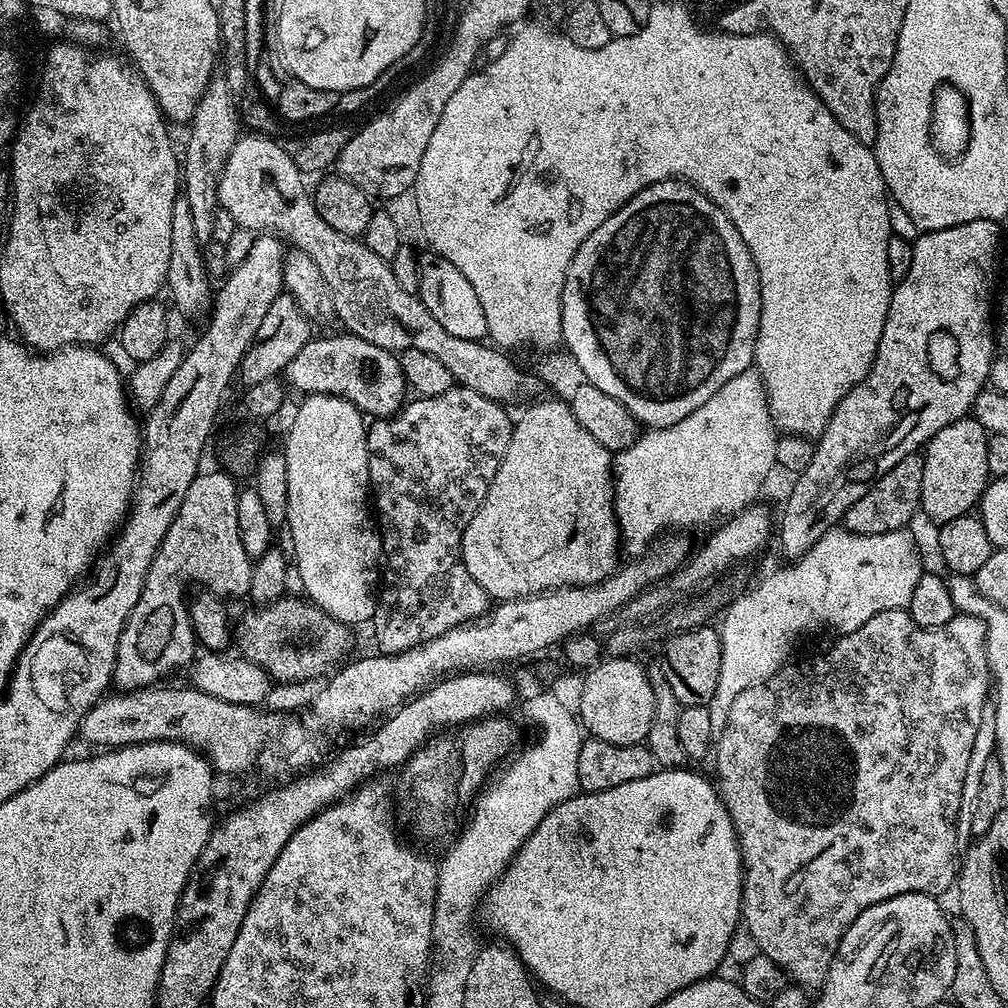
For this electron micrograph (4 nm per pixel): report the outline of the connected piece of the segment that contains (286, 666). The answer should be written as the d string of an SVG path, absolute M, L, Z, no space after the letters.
M285 594L272 604L252 611L256 612L246 613L240 625L235 625L234 644L240 647L237 648L239 655L262 665L273 681L281 685L296 681L316 682L323 672L331 673L345 659L343 656L348 652L349 625L327 616L311 600Z

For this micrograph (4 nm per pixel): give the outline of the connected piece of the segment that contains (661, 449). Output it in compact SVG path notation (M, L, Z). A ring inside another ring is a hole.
M750 367L742 374L738 374L734 378L730 378L730 382L726 382L726 386L722 386L722 390L718 390L718 394L714 394L714 398L710 398L710 402L706 402L702 406L698 406L698 410L694 410L694 414L690 414L686 418L682 418L682 422L678 422L669 428L653 428L645 431L637 436L635 442L624 452L619 453L614 460L614 499L616 502L616 521L620 524L620 538L622 548L625 553L629 552L629 557L639 558L648 551L653 540L657 539L661 534L667 533L669 530L688 530L684 528L696 528L699 524L708 524L715 516L719 518L728 518L735 513L743 511L749 505L757 503L760 491L764 488L764 483L768 480L772 468L777 467L776 462L776 442L778 439L778 429L772 421L772 415L768 409L768 399L766 398L766 390L764 383L760 377L760 373L755 367Z

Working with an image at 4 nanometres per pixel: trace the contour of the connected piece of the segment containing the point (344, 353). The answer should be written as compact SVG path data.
M354 334L343 335L317 335L308 340L306 346L302 346L302 350L298 350L298 354L294 354L285 366L282 373L285 385L289 389L297 388L300 394L340 396L368 418L395 416L406 403L404 392L409 391L399 355Z

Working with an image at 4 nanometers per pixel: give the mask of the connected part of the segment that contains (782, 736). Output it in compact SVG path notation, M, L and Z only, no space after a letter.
M903 608L882 610L874 614L866 626L858 626L858 630L835 638L837 640L821 656L812 656L797 664L785 663L770 678L750 686L750 690L742 690L742 694L734 698L730 718L726 718L726 726L718 733L714 744L718 791L736 827L744 863L743 923L748 923L748 932L760 947L757 949L780 965L805 990L816 990L823 985L834 954L858 914L878 902L911 892L940 898L947 888L949 891L955 885L958 875L955 830L963 778L982 719L982 708L990 700L986 625L977 616L957 614L946 626L923 628L914 623L912 615Z

